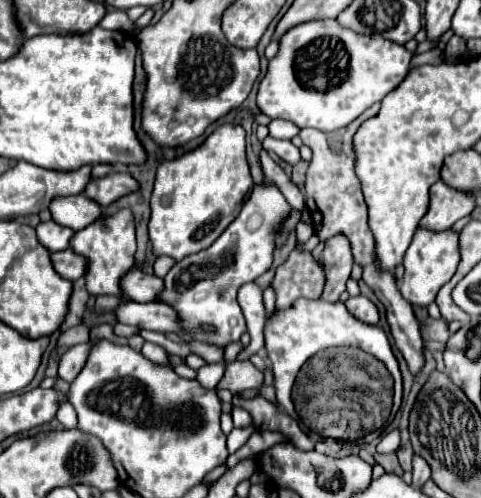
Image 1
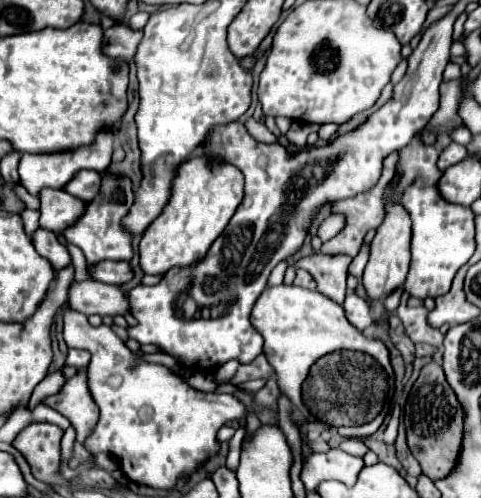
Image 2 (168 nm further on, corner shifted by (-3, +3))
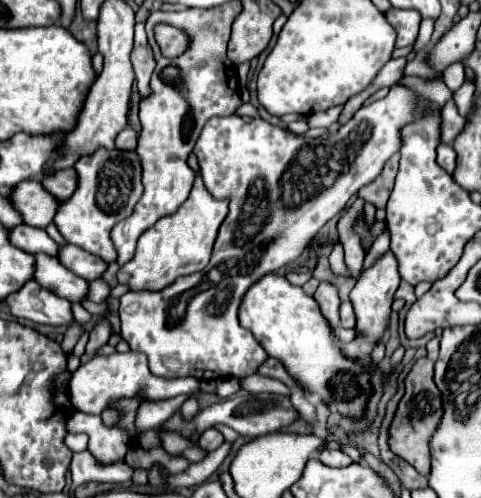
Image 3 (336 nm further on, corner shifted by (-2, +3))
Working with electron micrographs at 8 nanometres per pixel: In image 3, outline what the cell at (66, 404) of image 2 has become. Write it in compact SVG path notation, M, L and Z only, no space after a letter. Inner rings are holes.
M113 352L109 356L95 354L87 364L81 364L71 378L69 386L69 398L71 404L77 410L85 410L87 414L101 414L105 408L109 408L113 402L121 398L173 398L179 394L193 394L199 390L199 380L195 378L157 378L149 372L147 358L141 352L127 352L119 354Z

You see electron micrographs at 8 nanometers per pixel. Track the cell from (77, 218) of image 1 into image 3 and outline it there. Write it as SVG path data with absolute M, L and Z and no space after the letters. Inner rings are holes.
M35 178L13 186L9 202L21 214L25 224L37 228L45 228L49 222L53 222L53 214L59 206L59 200L49 196L49 192Z

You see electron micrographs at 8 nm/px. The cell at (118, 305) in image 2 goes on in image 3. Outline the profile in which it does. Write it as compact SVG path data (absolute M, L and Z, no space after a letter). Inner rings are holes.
M35 254L35 280L53 294L69 302L81 302L87 296L87 282L77 274L65 270L55 256Z

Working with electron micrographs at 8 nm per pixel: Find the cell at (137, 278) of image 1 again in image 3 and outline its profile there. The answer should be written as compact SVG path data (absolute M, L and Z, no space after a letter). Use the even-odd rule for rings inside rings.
M63 244L57 252L57 258L67 270L71 270L73 274L77 274L85 280L99 278L103 274L103 270L107 268L107 264L101 258L97 258L73 244Z

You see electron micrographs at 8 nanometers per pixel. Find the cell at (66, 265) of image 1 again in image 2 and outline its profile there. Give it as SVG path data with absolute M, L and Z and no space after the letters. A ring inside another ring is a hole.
M42 228L42 230L38 230L38 234L32 236L32 240L34 240L36 252L40 256L44 256L56 270L62 270L62 268L66 268L66 266L72 264L68 248L58 242L58 238L56 238L54 232Z

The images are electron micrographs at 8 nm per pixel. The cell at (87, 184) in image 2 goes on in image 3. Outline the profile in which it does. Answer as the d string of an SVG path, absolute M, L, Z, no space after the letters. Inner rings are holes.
M65 168L65 170L55 170L53 174L49 174L47 178L41 180L41 184L45 186L45 190L49 190L49 194L53 194L57 200L65 200L73 194L77 178L75 178L75 170L73 168Z

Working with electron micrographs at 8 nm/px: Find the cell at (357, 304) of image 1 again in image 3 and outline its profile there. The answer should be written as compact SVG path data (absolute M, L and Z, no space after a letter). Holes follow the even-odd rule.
M351 302L341 304L341 326L343 328L353 328L355 326L355 314L353 314Z

